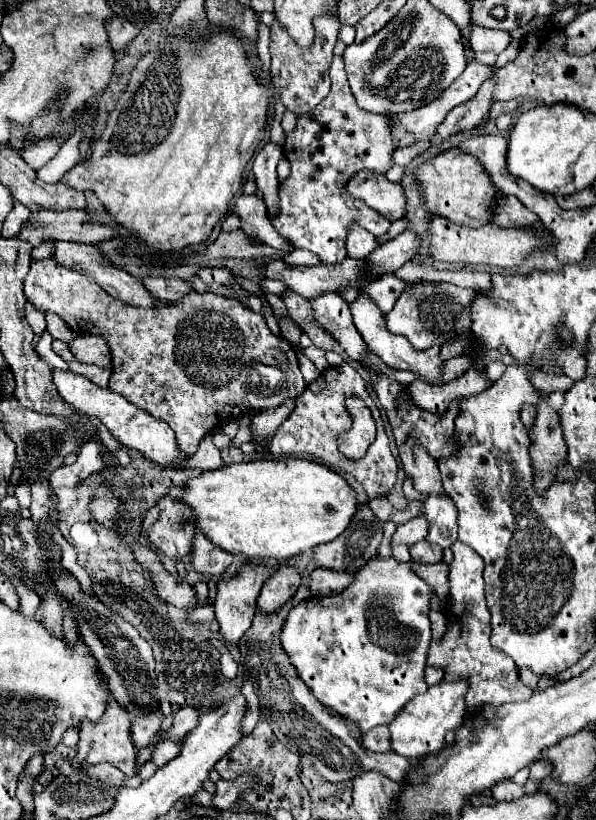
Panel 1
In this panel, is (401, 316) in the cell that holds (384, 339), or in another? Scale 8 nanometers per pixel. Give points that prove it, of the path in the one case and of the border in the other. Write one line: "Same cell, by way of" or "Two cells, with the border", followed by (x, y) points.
Two cells, with the border (384, 314), (389, 331), (404, 335), (415, 349), (425, 350), (429, 347), (440, 346)

